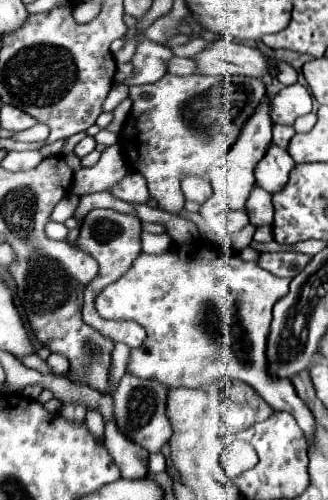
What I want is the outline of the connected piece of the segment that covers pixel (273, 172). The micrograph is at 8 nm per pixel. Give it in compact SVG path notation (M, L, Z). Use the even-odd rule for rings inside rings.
M272 145L268 149L268 155L258 163L256 167L256 181L262 189L268 193L278 193L286 187L288 175L294 169L294 159L288 155L288 151L280 151L280 147Z

